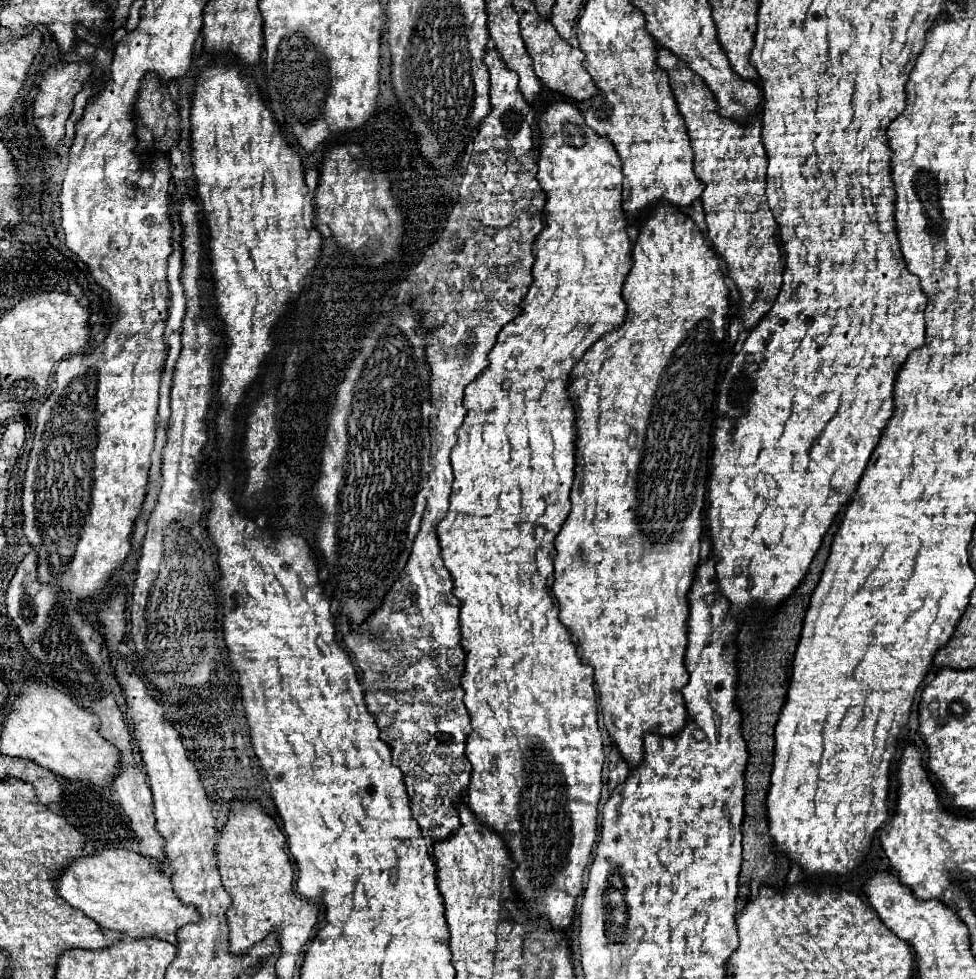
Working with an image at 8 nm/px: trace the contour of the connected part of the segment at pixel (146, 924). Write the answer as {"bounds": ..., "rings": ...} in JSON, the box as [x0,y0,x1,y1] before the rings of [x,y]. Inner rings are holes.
{"bounds":[57,849,199,939],"rings":[[[125,849],[101,851],[73,861],[57,879],[57,893],[103,929],[119,931],[131,939],[177,933],[183,925],[199,921],[199,911],[193,905],[179,901],[169,873],[159,861]]]}

